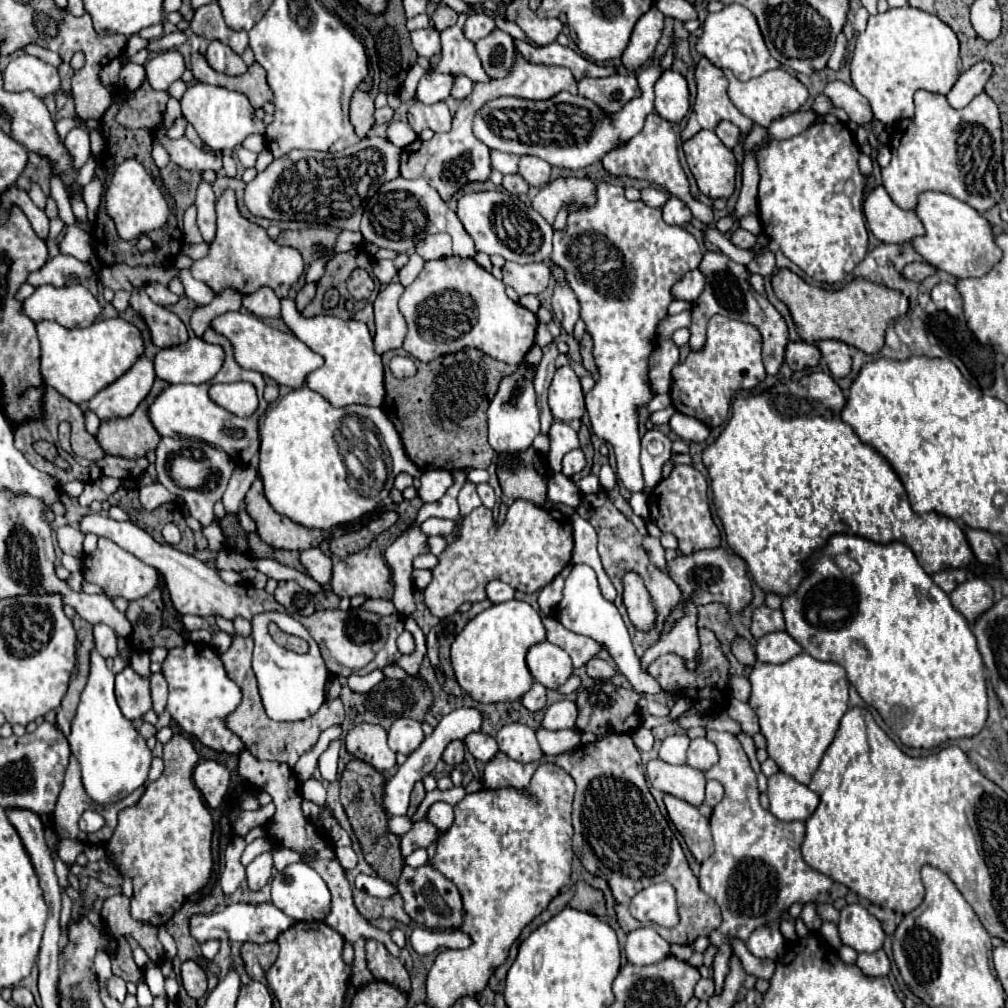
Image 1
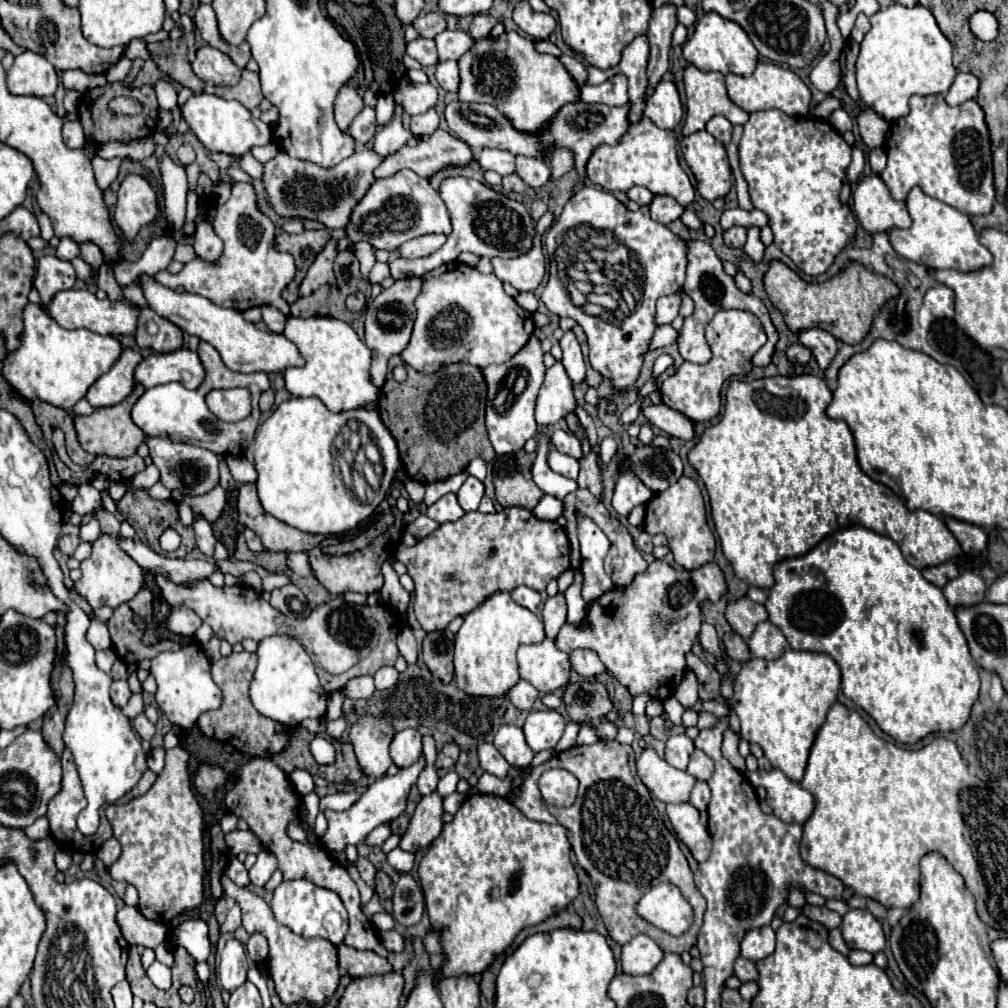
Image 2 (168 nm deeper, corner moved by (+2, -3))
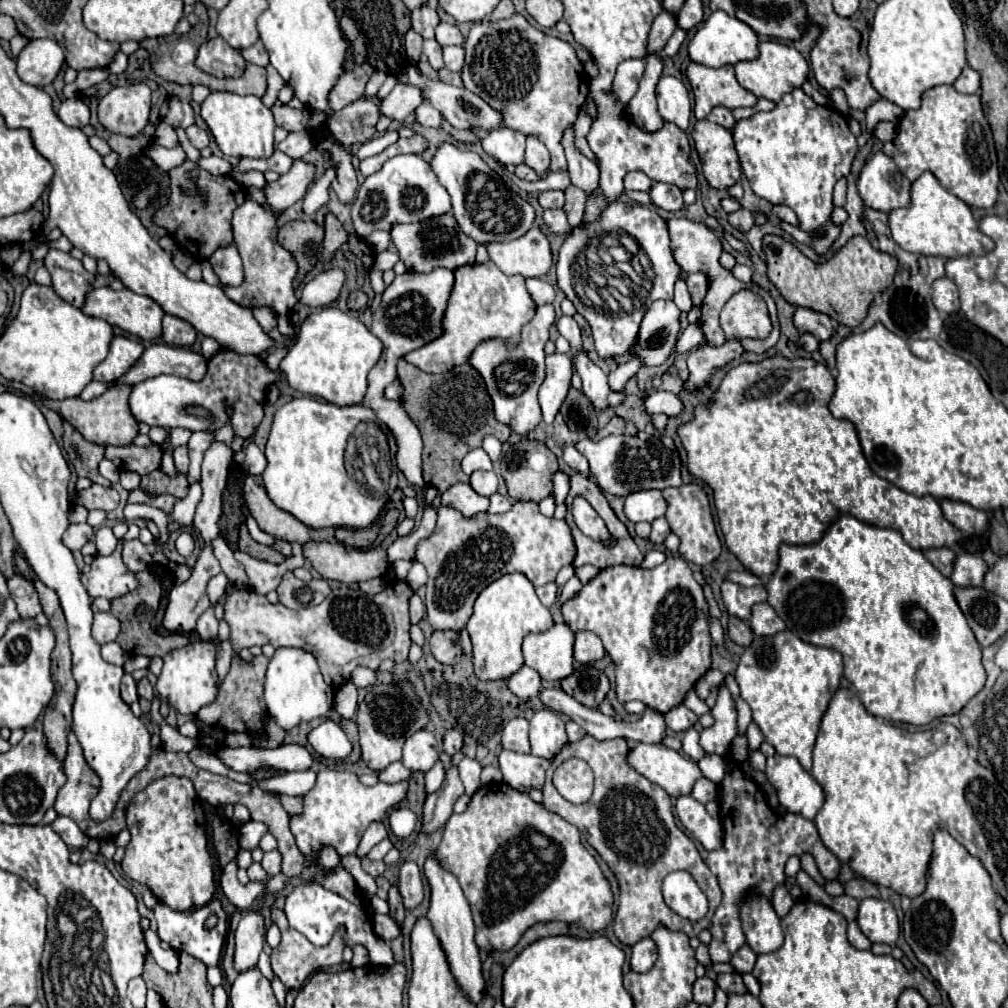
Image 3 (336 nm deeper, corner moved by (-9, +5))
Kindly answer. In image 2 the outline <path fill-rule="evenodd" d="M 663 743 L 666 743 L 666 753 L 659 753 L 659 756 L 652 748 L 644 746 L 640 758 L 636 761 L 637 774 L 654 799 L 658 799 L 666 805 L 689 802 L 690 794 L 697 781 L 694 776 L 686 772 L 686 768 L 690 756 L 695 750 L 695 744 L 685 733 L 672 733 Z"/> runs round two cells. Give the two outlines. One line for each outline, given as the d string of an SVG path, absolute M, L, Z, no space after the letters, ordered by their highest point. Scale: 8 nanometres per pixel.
M674 734L664 740L666 743L666 753L662 757L666 762L678 770L686 771L692 752L695 750L695 744L686 734Z
M644 746L636 761L637 774L651 797L668 803L689 802L696 778L684 770L670 766L662 754Z

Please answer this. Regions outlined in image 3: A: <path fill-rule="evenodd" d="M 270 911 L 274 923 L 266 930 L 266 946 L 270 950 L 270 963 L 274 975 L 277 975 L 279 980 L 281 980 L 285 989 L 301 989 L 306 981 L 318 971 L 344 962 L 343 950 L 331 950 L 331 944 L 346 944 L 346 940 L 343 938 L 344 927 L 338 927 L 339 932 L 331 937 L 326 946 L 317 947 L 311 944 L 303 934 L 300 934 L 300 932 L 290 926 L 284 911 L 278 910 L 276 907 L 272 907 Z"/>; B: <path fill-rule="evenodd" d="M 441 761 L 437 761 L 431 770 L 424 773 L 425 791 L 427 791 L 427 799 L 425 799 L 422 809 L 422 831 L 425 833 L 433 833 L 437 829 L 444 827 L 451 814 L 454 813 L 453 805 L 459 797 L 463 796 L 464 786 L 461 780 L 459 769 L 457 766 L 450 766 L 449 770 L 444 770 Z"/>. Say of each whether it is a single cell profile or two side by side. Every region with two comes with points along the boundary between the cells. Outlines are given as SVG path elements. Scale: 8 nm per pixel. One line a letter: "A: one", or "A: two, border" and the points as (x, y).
A: two, border (274, 922), (280, 932), (280, 939), (278, 944), (270, 950)
B: two, border (445, 770), (441, 784), (428, 794)

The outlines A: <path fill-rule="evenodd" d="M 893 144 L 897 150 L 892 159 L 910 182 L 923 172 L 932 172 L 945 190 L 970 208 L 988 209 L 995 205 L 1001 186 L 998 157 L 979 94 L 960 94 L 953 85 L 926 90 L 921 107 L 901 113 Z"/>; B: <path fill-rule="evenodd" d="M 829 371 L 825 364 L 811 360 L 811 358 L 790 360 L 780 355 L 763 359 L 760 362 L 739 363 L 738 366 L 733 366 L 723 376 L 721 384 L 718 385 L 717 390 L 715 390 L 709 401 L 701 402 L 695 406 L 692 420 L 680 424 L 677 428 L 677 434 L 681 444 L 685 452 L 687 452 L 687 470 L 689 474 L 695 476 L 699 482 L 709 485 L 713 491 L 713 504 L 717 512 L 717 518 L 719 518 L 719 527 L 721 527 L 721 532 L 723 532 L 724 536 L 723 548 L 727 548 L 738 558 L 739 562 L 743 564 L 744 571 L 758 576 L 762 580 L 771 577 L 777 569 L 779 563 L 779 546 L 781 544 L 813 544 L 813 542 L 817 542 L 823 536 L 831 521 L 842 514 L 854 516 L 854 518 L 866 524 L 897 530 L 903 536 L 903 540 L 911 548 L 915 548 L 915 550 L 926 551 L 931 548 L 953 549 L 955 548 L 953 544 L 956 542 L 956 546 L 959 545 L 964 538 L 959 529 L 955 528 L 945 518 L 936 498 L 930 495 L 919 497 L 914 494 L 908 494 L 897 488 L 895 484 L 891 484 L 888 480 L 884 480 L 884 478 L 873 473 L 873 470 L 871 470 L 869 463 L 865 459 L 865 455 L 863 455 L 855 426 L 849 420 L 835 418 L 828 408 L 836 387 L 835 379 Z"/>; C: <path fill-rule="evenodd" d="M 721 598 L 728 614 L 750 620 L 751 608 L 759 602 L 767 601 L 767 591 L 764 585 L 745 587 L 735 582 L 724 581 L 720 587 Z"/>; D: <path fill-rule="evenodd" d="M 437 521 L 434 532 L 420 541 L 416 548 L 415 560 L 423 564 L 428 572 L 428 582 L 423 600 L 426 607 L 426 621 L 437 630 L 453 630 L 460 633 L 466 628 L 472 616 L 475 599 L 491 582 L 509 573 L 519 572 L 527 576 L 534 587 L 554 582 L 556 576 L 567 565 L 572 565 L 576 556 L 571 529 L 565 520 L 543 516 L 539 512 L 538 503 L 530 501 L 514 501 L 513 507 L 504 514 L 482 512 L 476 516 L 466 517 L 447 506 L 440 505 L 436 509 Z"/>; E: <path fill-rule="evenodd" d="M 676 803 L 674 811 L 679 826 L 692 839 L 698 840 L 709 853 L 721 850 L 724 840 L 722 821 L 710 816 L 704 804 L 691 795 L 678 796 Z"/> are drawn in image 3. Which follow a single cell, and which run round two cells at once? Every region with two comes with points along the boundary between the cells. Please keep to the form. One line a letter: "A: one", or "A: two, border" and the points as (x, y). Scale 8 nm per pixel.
A: one
B: one
C: one
D: one
E: one

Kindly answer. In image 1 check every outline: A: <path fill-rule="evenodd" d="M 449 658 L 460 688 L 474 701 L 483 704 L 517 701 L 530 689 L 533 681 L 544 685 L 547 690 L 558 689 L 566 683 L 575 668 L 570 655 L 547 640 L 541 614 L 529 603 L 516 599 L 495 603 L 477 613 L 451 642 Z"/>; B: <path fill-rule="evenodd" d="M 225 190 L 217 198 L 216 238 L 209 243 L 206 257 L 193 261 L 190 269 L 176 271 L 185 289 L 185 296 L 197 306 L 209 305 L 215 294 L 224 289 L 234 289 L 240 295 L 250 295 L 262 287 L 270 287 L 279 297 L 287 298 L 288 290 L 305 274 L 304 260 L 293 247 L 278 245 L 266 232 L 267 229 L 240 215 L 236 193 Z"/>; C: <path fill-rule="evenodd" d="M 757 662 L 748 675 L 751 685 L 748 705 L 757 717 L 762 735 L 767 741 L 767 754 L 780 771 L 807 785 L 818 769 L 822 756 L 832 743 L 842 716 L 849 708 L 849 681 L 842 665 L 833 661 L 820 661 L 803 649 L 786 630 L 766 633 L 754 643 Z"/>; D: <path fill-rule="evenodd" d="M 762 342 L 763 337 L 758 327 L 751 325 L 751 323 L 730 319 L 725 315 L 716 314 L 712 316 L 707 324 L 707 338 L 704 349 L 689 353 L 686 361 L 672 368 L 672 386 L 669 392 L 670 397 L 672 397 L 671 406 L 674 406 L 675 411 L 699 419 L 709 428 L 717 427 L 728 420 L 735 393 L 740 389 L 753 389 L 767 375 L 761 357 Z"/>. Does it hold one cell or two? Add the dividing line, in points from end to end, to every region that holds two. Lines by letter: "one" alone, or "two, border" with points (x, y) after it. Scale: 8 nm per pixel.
A: two, border (546, 640), (544, 639), (532, 644), (525, 653), (525, 665), (533, 680)
B: two, border (189, 269), (195, 278), (204, 282), (215, 293)
C: two, border (802, 652), (798, 652), (789, 659), (778, 663), (757, 662)
D: one

